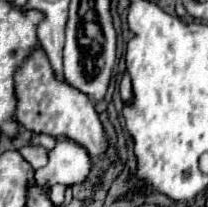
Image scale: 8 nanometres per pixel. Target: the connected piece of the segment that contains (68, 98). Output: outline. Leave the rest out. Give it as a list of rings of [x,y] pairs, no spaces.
[[[36,50],[16,72],[16,118],[18,122],[36,132],[36,134],[50,134],[50,136],[68,136],[70,140],[84,146],[94,158],[106,156],[108,150],[108,132],[102,126],[98,112],[88,96],[78,92],[76,88],[68,86],[66,82],[58,82],[54,72],[48,64],[44,50]]]

